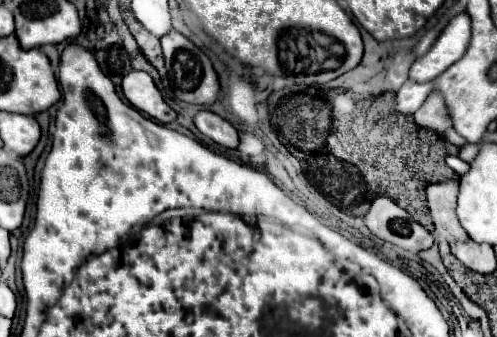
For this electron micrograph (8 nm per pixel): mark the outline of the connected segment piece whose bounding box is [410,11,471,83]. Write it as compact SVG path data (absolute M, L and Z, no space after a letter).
M465 11L452 18L432 49L424 57L418 57L414 61L414 65L410 67L410 79L428 83L462 58L471 37L470 23L470 17Z

